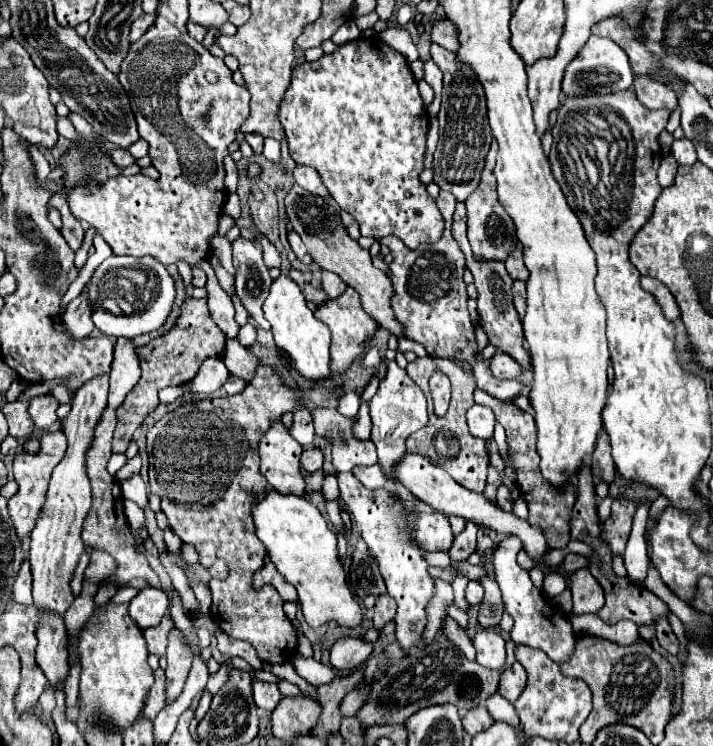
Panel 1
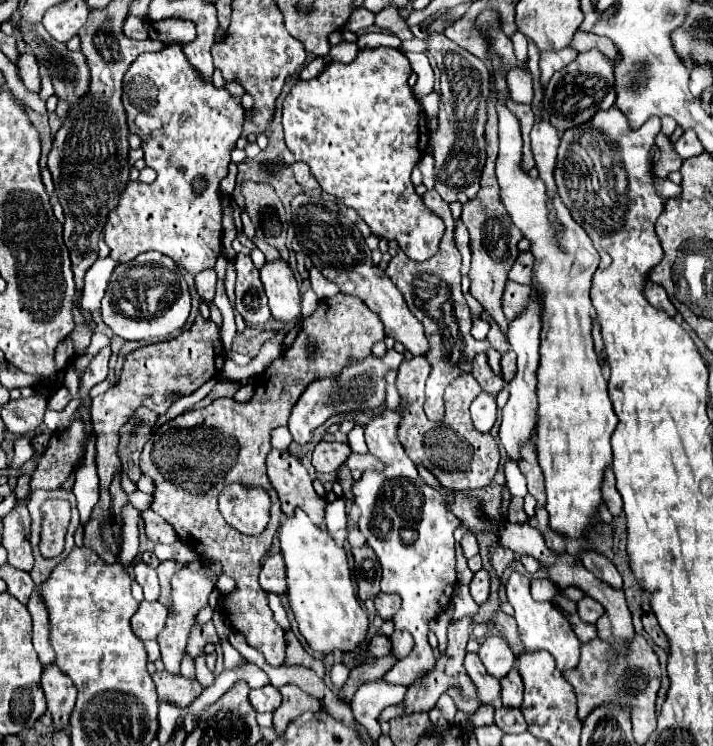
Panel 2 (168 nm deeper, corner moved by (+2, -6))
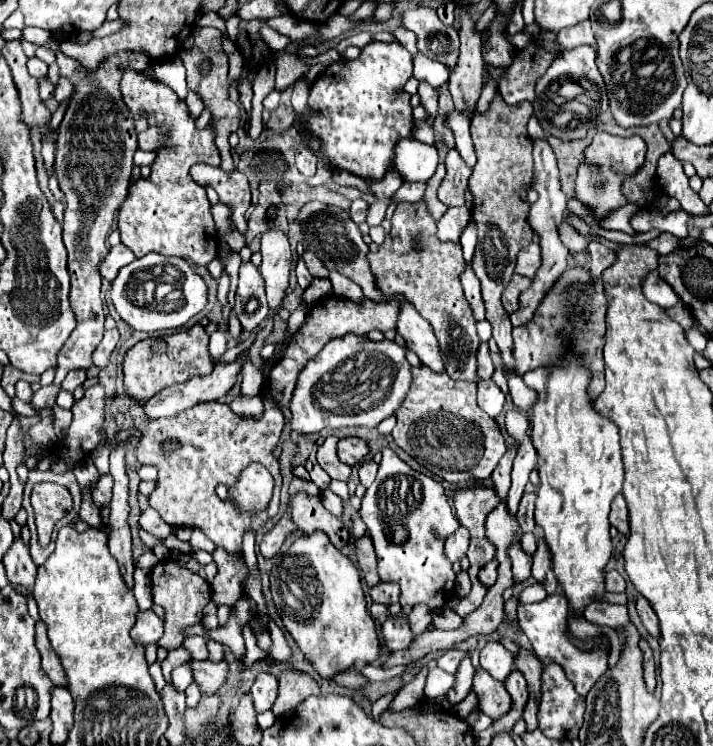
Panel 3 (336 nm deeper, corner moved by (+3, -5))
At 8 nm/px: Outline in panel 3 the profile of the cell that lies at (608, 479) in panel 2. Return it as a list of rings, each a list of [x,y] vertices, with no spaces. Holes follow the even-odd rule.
[[[616,495],[616,499],[612,501],[612,511],[610,511],[610,523],[612,527],[616,527],[622,535],[628,535],[628,507],[622,495]]]

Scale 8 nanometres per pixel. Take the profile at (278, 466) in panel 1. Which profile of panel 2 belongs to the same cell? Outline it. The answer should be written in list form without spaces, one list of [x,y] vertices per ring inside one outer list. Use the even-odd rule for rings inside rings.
[[[271,448],[271,452],[267,454],[267,476],[271,480],[271,486],[277,490],[281,508],[287,516],[293,514],[293,510],[299,506],[317,526],[325,528],[325,502],[313,490],[313,478],[299,458],[289,452]]]

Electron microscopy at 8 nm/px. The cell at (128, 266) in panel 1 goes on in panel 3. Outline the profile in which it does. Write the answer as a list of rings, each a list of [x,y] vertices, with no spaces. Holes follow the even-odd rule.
[[[148,253],[120,269],[112,281],[112,301],[120,317],[134,331],[174,331],[208,305],[208,287],[186,259]]]

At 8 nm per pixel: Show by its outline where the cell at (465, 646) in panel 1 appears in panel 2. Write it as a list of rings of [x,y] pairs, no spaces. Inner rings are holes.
[[[467,652],[467,654],[465,654],[465,670],[467,670],[467,674],[471,676],[473,684],[477,686],[479,700],[481,700],[483,704],[491,704],[491,702],[499,696],[499,690],[501,690],[501,688],[499,688],[499,680],[487,674],[487,670],[485,670],[485,666],[481,664],[479,656],[473,654],[473,652]]]

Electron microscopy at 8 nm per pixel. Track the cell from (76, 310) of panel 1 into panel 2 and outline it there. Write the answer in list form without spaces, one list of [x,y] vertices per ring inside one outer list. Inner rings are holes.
[[[99,258],[85,274],[85,286],[83,286],[83,296],[81,296],[81,310],[85,312],[95,312],[99,310],[99,302],[105,294],[109,276],[113,272],[113,268],[117,266],[117,262],[113,262],[111,258]]]

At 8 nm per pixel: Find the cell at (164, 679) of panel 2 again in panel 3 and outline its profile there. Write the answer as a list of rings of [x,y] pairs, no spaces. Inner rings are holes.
[[[210,659],[206,661],[192,661],[194,669],[194,681],[200,685],[204,693],[216,693],[228,679],[228,663],[212,663]]]

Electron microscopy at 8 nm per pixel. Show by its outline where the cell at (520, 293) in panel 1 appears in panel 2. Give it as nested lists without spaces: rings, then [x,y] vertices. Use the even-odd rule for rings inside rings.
[[[507,282],[505,292],[503,292],[503,312],[505,312],[507,322],[523,314],[525,306],[529,304],[529,298],[531,298],[531,286]]]

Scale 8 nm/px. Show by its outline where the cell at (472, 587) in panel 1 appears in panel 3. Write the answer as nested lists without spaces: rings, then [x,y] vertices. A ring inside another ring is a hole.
[[[492,559],[488,561],[482,569],[480,569],[480,581],[486,585],[486,587],[492,587],[496,583],[496,577],[498,577],[498,561]]]

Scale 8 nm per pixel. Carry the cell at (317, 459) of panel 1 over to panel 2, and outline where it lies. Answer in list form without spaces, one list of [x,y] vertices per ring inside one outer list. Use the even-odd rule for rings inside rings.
[[[319,442],[319,444],[315,446],[313,458],[311,458],[313,468],[315,468],[317,472],[321,472],[321,474],[323,474],[323,472],[335,472],[335,470],[345,462],[345,458],[349,456],[349,452],[351,452],[351,448],[349,448],[347,444]]]

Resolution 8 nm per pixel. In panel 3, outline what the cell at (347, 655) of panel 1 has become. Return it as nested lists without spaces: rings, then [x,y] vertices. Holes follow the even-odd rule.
[[[404,613],[388,615],[388,619],[382,625],[382,633],[384,633],[388,649],[392,649],[392,651],[404,651],[414,641],[414,633],[412,633],[412,629],[408,625],[408,617]]]

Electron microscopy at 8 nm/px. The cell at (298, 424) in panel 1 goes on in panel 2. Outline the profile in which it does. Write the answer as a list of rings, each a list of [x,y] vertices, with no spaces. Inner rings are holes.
[[[387,350],[385,358],[369,356],[361,362],[353,362],[339,376],[311,382],[307,386],[305,394],[301,394],[301,400],[293,406],[293,412],[289,418],[289,432],[291,432],[293,440],[297,444],[305,446],[311,442],[313,430],[317,426],[321,426],[329,416],[339,414],[339,412],[353,412],[353,410],[361,410],[361,408],[381,406],[385,402],[385,374],[391,368],[399,368],[401,362],[403,362],[403,354],[399,354],[395,350]],[[359,398],[361,398],[361,402],[359,402]]]

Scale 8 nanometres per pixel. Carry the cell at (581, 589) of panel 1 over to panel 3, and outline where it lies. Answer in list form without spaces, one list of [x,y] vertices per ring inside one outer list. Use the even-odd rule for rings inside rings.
[[[604,601],[588,605],[588,609],[584,611],[584,617],[590,623],[604,625],[604,627],[610,627],[610,629],[626,627],[630,623],[630,615],[628,615],[626,605],[612,605],[612,603],[604,603]]]

